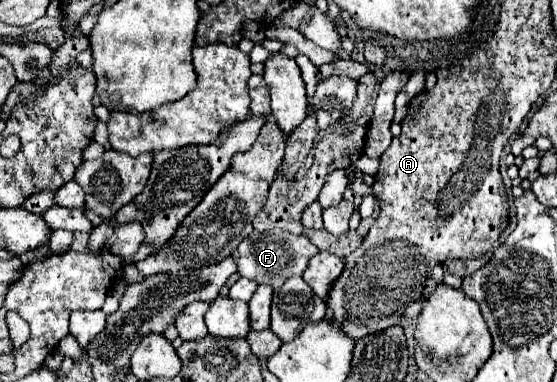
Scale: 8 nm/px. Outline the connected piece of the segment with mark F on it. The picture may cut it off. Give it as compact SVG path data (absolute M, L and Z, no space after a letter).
M272 230L268 236L264 234L262 238L246 238L240 248L238 248L238 258L236 258L236 266L240 276L246 276L250 280L256 280L258 284L270 284L272 288L280 288L288 278L302 274L306 270L306 264L310 260L310 256L318 254L320 250L310 244L310 240L300 234L286 234L278 230L278 234L274 234L276 230Z

